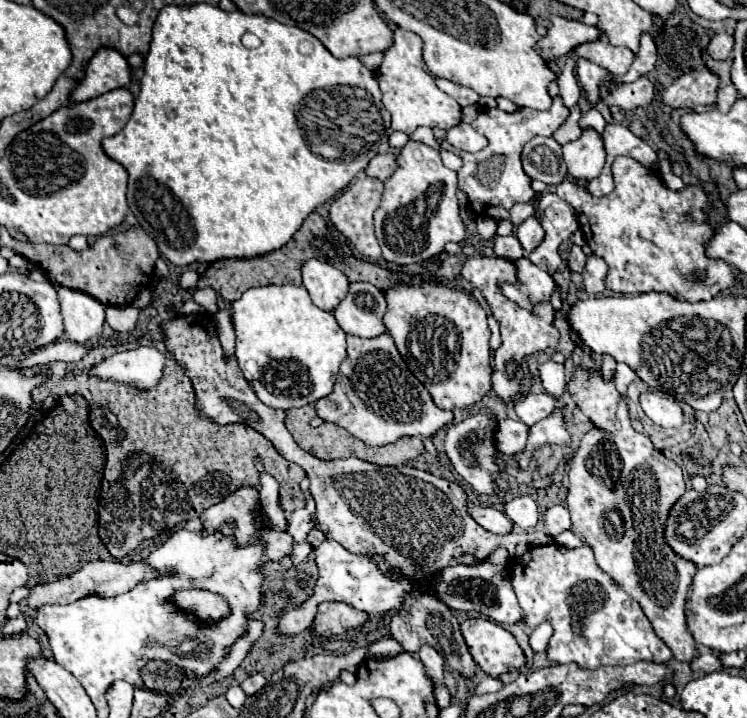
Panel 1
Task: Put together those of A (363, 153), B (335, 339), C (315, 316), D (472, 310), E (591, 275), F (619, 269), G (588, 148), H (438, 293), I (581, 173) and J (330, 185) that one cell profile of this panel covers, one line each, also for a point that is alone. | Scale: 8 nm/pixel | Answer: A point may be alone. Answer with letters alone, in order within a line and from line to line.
A J
B C
D H
E
F
G I

